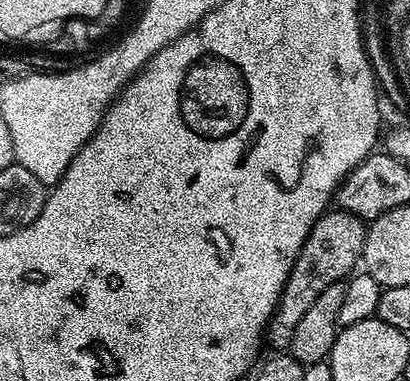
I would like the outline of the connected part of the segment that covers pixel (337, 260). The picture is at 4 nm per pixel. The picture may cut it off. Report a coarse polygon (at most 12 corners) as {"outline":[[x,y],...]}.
{"outline":[[328,210],[305,238],[271,316],[286,349],[316,298],[360,267],[367,224]]}

